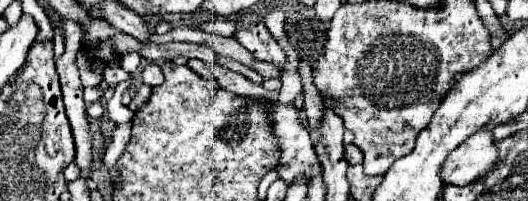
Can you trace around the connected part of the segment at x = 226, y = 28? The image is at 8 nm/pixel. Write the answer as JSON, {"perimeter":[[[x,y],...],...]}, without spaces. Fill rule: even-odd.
{"perimeter":[[[208,21],[208,23],[202,23],[200,29],[208,33],[216,33],[220,37],[232,37],[236,33],[236,21]]]}

